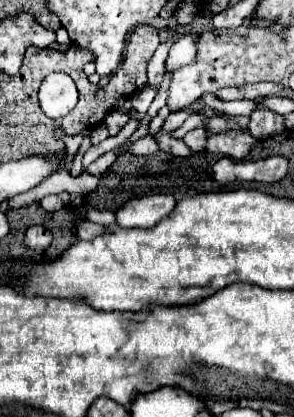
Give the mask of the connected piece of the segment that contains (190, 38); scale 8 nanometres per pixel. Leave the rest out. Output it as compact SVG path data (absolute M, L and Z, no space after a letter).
M182 35L170 49L170 55L166 59L166 69L170 71L176 71L180 65L188 65L192 63L192 59L196 57L196 41L198 41L198 35Z

